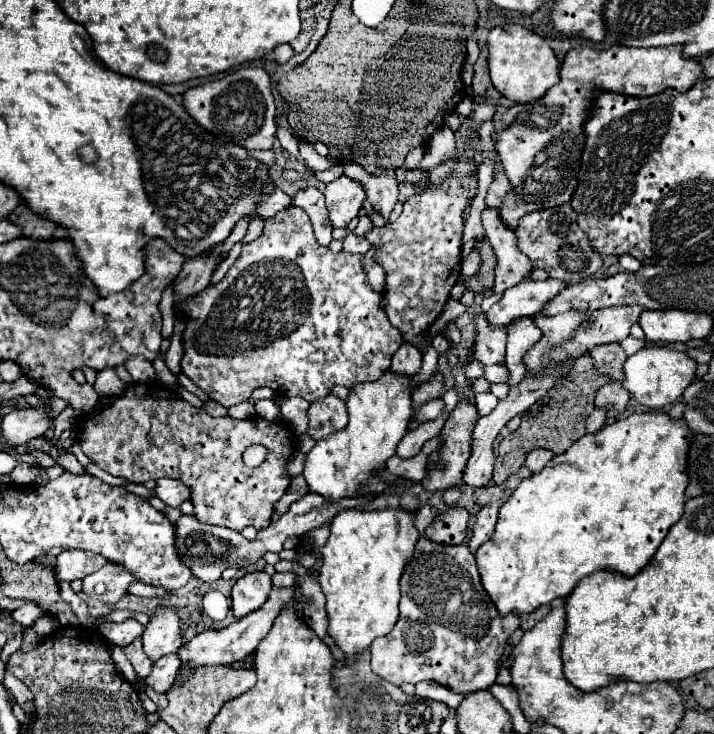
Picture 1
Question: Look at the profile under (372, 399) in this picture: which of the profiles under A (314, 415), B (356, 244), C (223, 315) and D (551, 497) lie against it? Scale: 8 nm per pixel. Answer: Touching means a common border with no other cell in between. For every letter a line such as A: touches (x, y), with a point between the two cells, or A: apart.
A: touches (340, 429)
B: apart
C: touches (370, 380)
D: apart

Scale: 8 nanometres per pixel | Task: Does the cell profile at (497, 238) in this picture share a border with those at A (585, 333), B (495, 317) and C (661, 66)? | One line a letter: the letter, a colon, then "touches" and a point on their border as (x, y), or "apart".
A: apart
B: touches (511, 286)
C: touches (503, 220)

